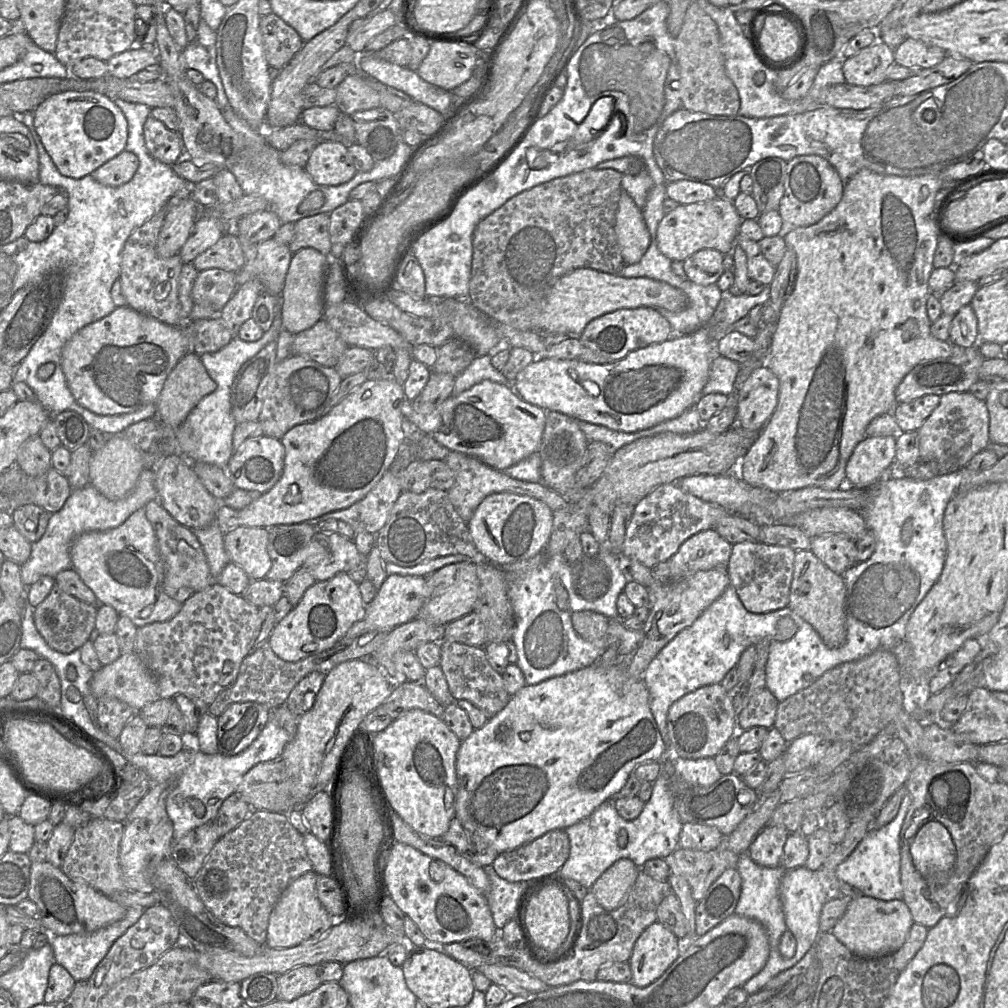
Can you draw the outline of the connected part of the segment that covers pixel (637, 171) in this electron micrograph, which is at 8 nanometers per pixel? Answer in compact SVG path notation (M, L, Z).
M625 156L599 163L597 169L614 169L621 174L621 188L642 210L654 185L646 163L639 156Z

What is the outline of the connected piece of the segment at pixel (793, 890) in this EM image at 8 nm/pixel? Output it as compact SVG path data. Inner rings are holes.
M748 853L739 855L737 870L741 877L741 893L734 913L746 918L760 922L766 930L770 953L763 969L749 979L742 987L748 995L761 991L766 984L779 973L796 965L815 944L820 934L819 919L823 905L832 897L832 881L829 879L830 873L820 868L811 871L802 866L791 870L785 870L780 865L778 867L763 867L755 863ZM786 930L790 930L796 940L796 950L793 957L785 959L779 952L779 942Z

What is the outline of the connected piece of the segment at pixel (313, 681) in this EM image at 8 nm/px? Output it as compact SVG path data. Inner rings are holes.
M314 671L302 678L291 690L285 702L288 709L296 716L310 710L325 677L326 674Z

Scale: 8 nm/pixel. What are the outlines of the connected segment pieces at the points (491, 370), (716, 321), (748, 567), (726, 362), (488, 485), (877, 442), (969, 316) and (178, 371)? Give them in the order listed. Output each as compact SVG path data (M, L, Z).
M485 355L476 357L474 361L456 377L452 396L459 395L483 380L490 380L499 384L508 385L510 389L515 391L511 382L502 372L493 367L491 356Z
M766 286L758 295L733 296L728 291L723 291L721 300L708 322L712 326L713 338L720 341L727 332L732 330L736 321L748 315L754 306L768 303L769 299L769 286Z
M745 541L732 545L732 553L727 564L727 571L730 584L735 587L739 599L747 611L766 613L788 606L795 554L796 551L790 547L770 545L762 542Z
M716 356L710 366L709 378L702 390L702 396L722 393L735 396L735 380L741 365L729 358Z
M450 451L443 461L454 473L454 484L447 490L449 500L465 523L471 520L483 499L492 493L509 492L530 496L544 502L552 511L565 508L568 505L568 502L559 493L546 487L541 482L535 483L514 479L504 471L496 470L475 457Z
M866 436L854 448L846 464L846 485L873 487L894 465L895 436Z
M970 304L962 306L953 316L949 341L961 348L970 348L979 343L977 317Z
M187 353L164 382L156 401L157 416L164 424L177 429L198 402L215 389L216 384L208 375L200 357L195 353Z

